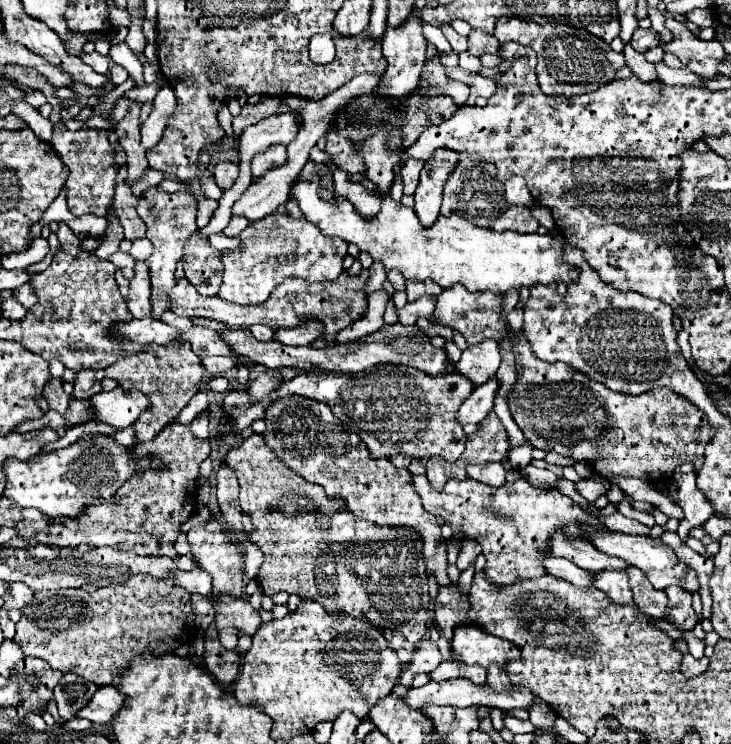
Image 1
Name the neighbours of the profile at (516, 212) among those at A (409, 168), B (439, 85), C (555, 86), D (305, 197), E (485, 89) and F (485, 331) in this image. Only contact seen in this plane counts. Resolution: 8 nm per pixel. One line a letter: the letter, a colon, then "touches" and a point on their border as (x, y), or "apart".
A: apart
B: apart
C: apart
D: touches (511, 230)
E: apart
F: apart

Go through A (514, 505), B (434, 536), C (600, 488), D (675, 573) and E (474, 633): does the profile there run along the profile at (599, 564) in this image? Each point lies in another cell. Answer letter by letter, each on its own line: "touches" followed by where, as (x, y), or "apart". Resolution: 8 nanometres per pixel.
A: touches (563, 534)
B: apart
C: apart
D: touches (607, 553)
E: apart

